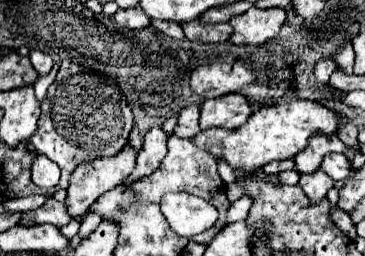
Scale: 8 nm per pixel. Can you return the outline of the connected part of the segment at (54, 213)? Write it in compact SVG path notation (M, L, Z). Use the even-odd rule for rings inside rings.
M55 200L55 204L53 204L53 202L47 202L47 206L41 206L41 208L35 210L35 212L25 212L21 224L31 226L31 224L45 224L45 222L49 222L49 224L61 228L61 226L65 226L69 220L71 220L71 218L69 218L69 214L67 214L63 202L57 202L57 200ZM35 214L41 214L41 218L33 218Z

